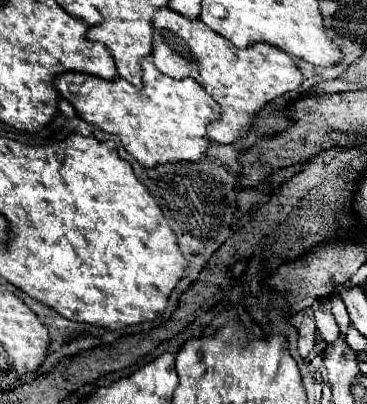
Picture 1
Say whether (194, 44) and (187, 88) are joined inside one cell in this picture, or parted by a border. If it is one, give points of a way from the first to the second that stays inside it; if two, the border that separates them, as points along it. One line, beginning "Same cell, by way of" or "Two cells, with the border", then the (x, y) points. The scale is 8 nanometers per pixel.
Two cells, with the border (149, 58), (164, 75), (172, 79), (194, 79), (220, 105), (223, 111), (221, 120), (213, 122), (210, 125), (210, 129), (207, 130), (211, 144)

